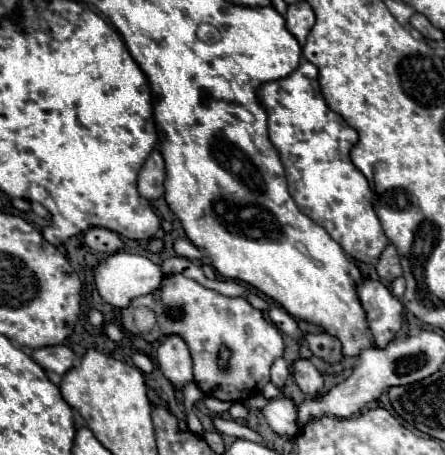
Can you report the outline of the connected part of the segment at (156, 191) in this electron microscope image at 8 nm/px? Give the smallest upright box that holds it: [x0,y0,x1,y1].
[137,151,165,201]

